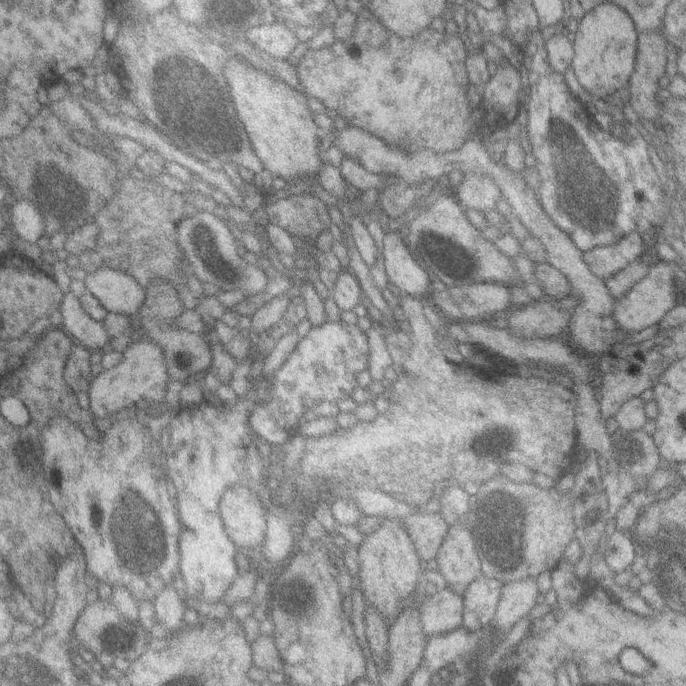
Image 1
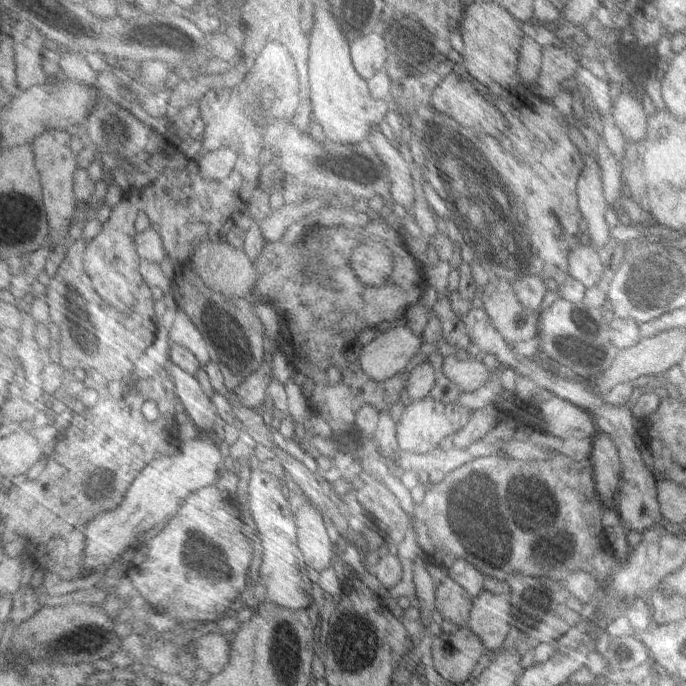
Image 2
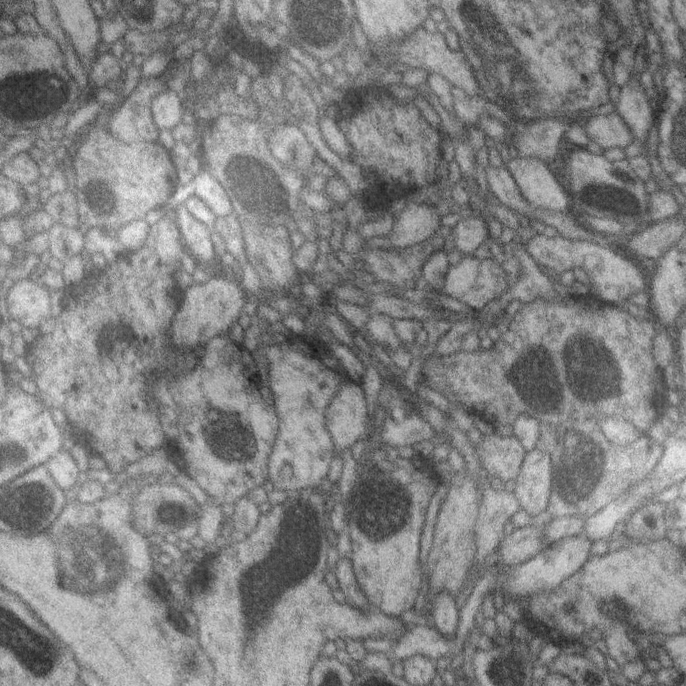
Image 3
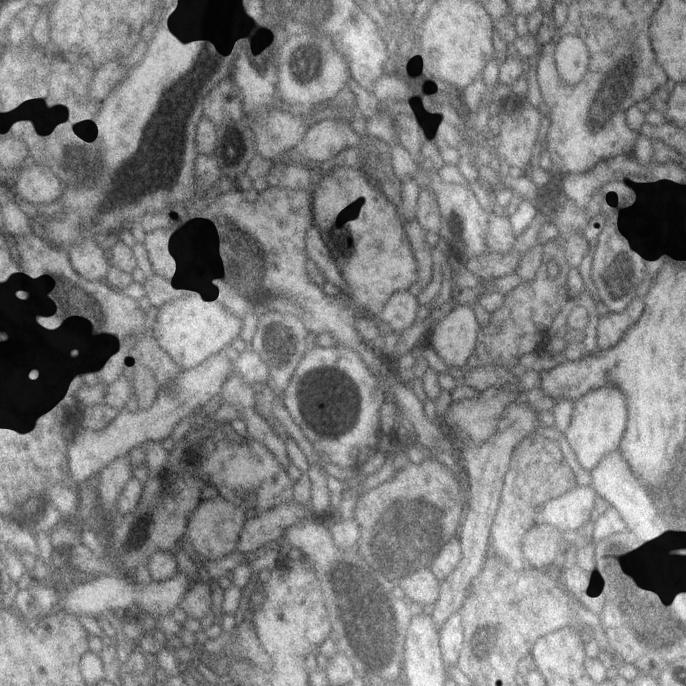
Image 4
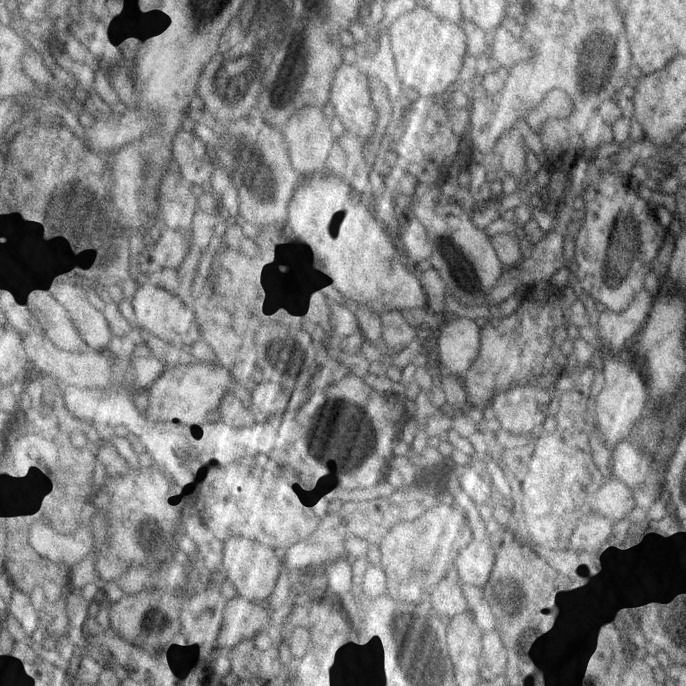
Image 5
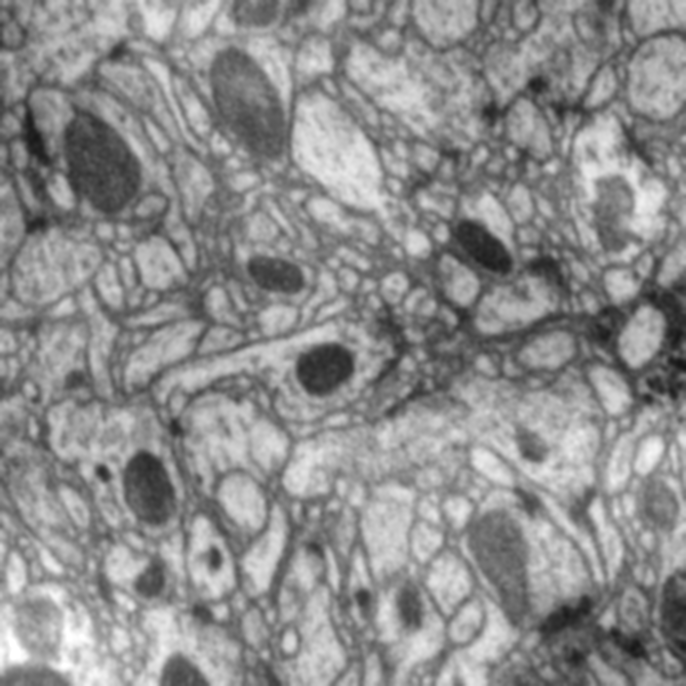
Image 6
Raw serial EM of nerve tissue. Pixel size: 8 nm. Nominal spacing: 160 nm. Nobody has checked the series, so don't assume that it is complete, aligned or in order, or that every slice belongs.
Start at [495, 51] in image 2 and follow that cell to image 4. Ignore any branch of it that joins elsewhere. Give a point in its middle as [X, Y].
[457, 39]

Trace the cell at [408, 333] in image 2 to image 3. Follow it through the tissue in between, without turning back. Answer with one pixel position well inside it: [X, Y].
[417, 223]

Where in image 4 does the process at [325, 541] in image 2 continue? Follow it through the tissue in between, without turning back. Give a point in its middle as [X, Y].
[214, 531]

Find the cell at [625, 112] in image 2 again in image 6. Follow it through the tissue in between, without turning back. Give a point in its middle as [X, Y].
[604, 84]

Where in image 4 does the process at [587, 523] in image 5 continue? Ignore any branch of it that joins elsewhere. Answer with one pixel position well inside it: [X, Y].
[543, 545]

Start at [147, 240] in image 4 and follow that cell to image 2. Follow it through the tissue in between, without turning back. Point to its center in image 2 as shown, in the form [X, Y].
[185, 332]

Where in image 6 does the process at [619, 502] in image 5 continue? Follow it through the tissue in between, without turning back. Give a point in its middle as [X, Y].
[652, 448]

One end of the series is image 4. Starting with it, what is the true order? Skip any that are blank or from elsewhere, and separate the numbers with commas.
4, 5, 6, 1, 3, 2

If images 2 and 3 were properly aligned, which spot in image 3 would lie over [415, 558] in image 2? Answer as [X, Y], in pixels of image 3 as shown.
[474, 411]

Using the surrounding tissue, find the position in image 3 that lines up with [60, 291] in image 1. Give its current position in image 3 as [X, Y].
[161, 180]

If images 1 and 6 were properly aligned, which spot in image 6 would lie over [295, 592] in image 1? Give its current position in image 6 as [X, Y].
[300, 586]

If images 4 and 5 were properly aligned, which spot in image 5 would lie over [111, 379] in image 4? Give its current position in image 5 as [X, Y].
[117, 439]

